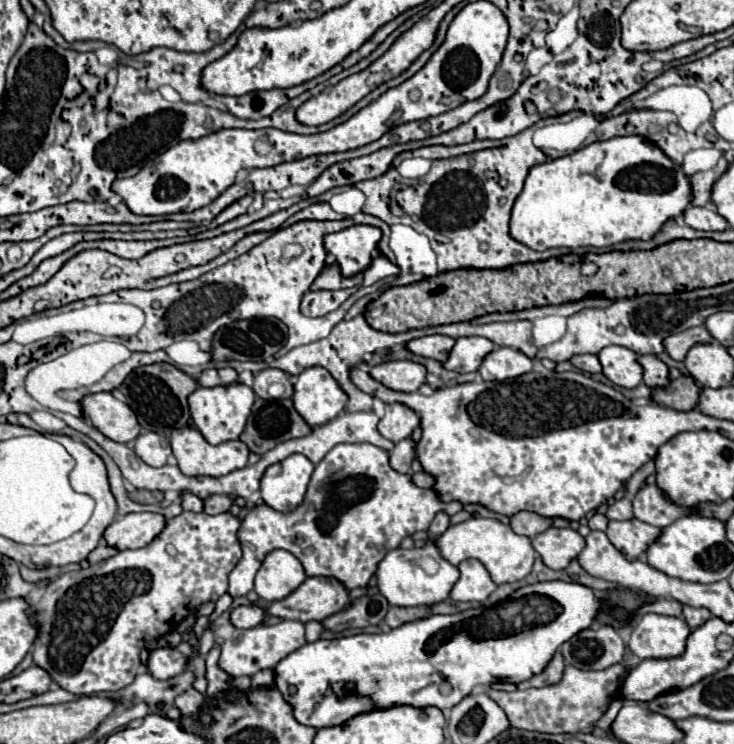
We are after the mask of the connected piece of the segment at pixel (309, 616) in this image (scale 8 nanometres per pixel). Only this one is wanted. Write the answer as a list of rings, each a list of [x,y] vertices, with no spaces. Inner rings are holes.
[[[307,578],[301,586],[297,586],[289,596],[277,602],[261,604],[261,600],[253,602],[261,606],[267,614],[297,622],[309,620],[325,620],[327,616],[343,610],[349,604],[347,588],[331,578]]]

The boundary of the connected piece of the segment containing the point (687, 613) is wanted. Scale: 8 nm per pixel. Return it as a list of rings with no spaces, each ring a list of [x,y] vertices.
[[[683,606],[683,618],[689,624],[689,628],[697,628],[699,624],[703,624],[703,622],[707,622],[711,618],[711,612],[707,612],[705,608]]]

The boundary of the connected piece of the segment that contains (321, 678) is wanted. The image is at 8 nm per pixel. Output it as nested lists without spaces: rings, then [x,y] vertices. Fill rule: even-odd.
[[[537,582],[523,586],[513,592],[505,602],[493,608],[471,608],[457,614],[431,614],[407,622],[391,632],[383,634],[355,634],[333,640],[315,640],[299,650],[285,656],[275,668],[275,686],[287,702],[293,704],[293,716],[297,722],[313,728],[327,728],[343,724],[359,714],[371,710],[385,710],[391,706],[437,706],[441,710],[453,708],[479,686],[489,686],[495,682],[519,684],[539,672],[549,664],[555,650],[567,642],[575,632],[589,628],[599,612],[601,604],[593,592],[581,584],[573,582]],[[455,628],[453,636],[449,630]],[[441,682],[449,682],[453,690],[443,696],[439,692]],[[287,686],[297,686],[297,696],[289,696]]]

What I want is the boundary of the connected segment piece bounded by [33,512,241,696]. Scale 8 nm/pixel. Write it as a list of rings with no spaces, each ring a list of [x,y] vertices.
[[[181,512],[179,516],[165,520],[165,528],[147,546],[121,550],[99,564],[57,576],[35,606],[39,624],[39,638],[35,640],[33,650],[35,664],[47,670],[61,688],[67,688],[77,696],[125,688],[141,668],[139,654],[147,640],[165,636],[175,630],[181,620],[195,614],[201,604],[217,602],[217,598],[227,592],[227,576],[241,560],[241,546],[237,540],[239,528],[241,520],[231,512],[215,516],[205,512]]]

